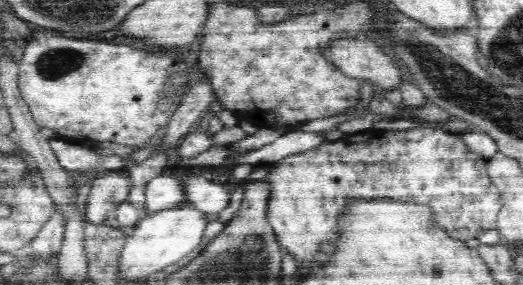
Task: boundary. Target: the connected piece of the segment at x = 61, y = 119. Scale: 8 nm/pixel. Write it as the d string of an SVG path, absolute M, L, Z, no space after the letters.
M37 32L32 39L25 41L24 53L22 60L19 63L19 76L18 76L18 88L19 93L22 95L23 101L28 105L30 114L36 124L39 127L50 128L60 139L64 139L66 142L73 142L82 144L83 142L90 140L96 143L108 141L122 145L136 145L146 143L156 132L157 129L164 124L168 124L171 115L175 108L170 107L168 103L160 103L158 101L158 90L162 88L162 83L171 74L171 71L177 70L177 58L166 56L164 51L162 52L150 52L144 51L144 49L134 48L130 44L124 44L117 46L116 44L108 42L98 42L98 40L88 40L88 38L82 38L77 40L76 38L66 38L66 36L54 36L50 32Z

